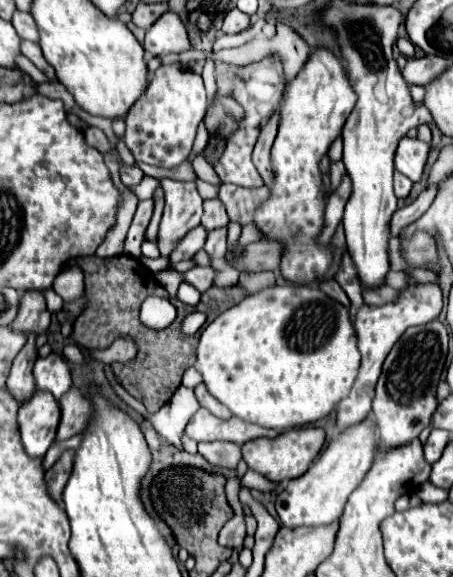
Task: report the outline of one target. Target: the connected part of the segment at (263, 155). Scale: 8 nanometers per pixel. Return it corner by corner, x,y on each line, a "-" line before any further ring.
278,113
270,119
270,123
262,129
262,135
258,137
258,143
254,147
254,165
258,169
258,173
262,175
264,183
272,189
272,161
270,161
270,149
276,137
276,129
278,129

